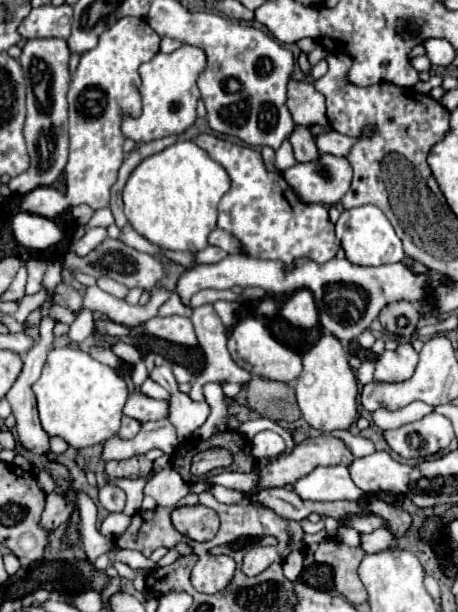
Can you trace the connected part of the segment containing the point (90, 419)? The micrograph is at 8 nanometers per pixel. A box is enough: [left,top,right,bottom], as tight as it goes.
[33,347,129,449]

